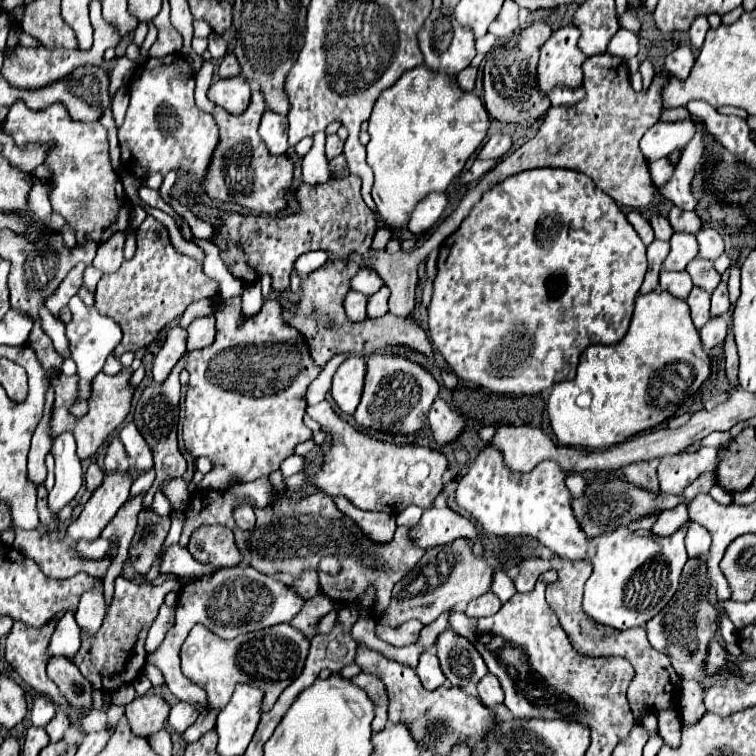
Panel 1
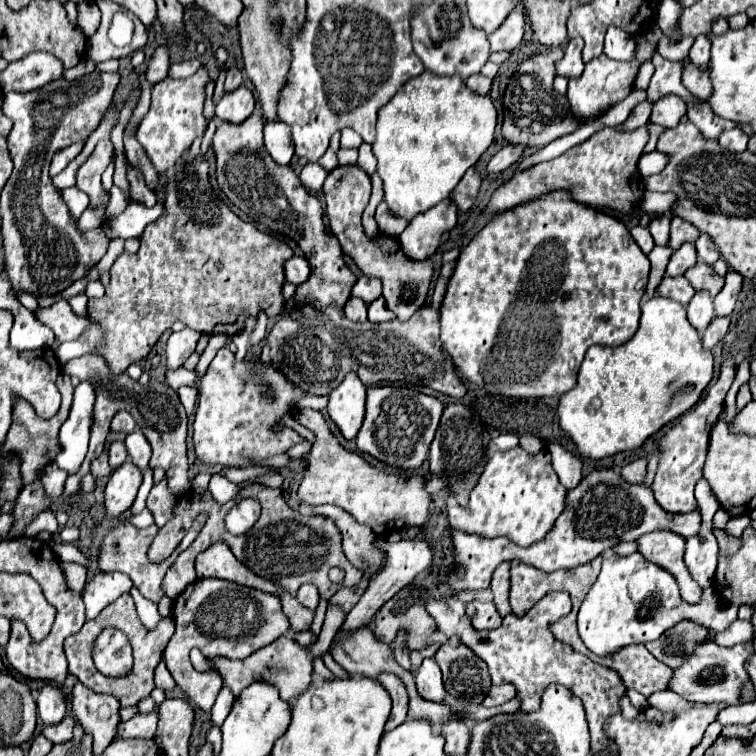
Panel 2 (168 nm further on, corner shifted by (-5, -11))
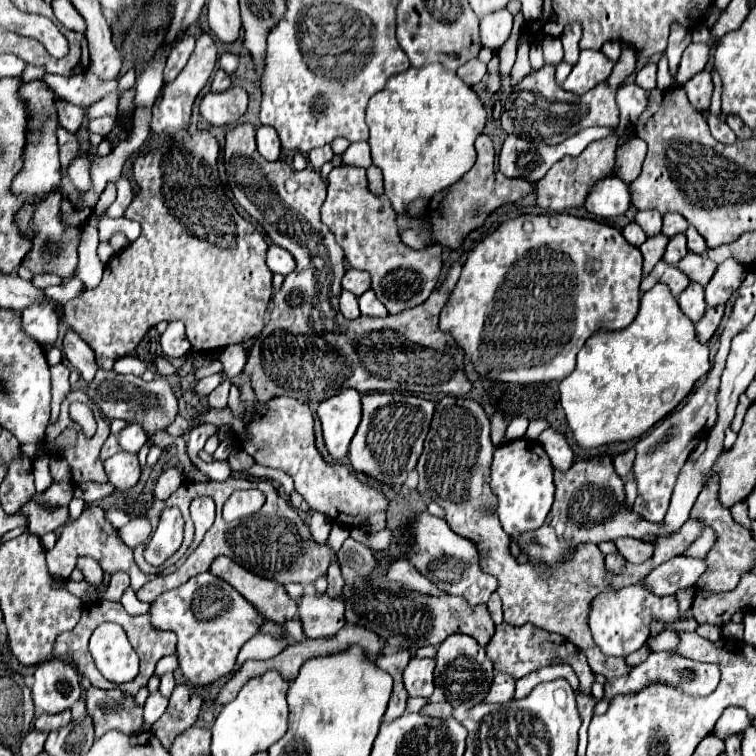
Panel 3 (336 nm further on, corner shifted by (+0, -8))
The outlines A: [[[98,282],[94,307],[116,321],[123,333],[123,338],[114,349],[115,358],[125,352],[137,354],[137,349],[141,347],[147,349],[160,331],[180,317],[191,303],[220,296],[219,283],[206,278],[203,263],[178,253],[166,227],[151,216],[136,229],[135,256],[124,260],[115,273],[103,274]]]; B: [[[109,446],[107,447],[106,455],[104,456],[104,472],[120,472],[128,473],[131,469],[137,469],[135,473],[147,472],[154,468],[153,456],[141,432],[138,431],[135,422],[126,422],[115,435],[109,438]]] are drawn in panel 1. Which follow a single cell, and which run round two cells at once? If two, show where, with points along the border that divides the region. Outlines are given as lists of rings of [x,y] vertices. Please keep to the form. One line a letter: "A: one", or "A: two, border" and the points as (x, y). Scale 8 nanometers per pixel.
A: one
B: two, border (117, 434), (124, 451), (129, 457), (131, 468)

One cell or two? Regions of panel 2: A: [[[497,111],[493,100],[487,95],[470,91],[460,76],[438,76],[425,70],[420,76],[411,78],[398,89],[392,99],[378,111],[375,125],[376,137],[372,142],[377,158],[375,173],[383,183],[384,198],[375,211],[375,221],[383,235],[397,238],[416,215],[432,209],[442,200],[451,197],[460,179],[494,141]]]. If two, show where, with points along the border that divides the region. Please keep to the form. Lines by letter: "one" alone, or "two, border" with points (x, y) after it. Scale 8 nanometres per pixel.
A: two, border (384, 200), (392, 214), (408, 221)

